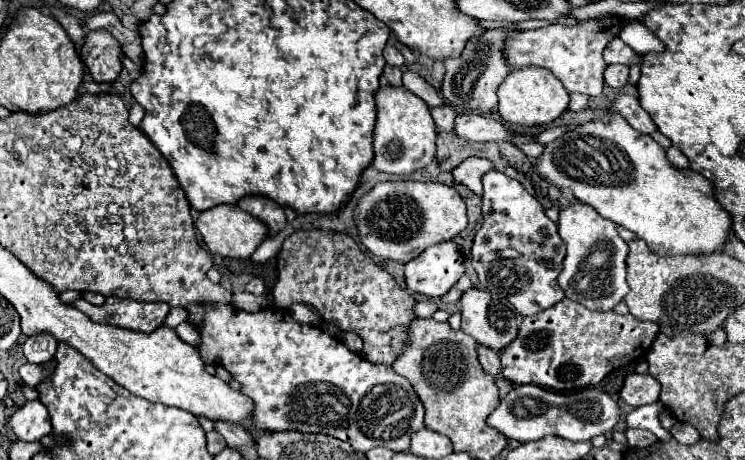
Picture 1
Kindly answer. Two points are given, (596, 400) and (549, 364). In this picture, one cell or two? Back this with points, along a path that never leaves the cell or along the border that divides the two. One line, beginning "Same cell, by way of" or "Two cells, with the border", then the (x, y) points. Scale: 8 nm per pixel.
Two cells, with the border (514, 386), (533, 384), (538, 385), (539, 387), (544, 387), (558, 392), (573, 392), (585, 387), (599, 387)

